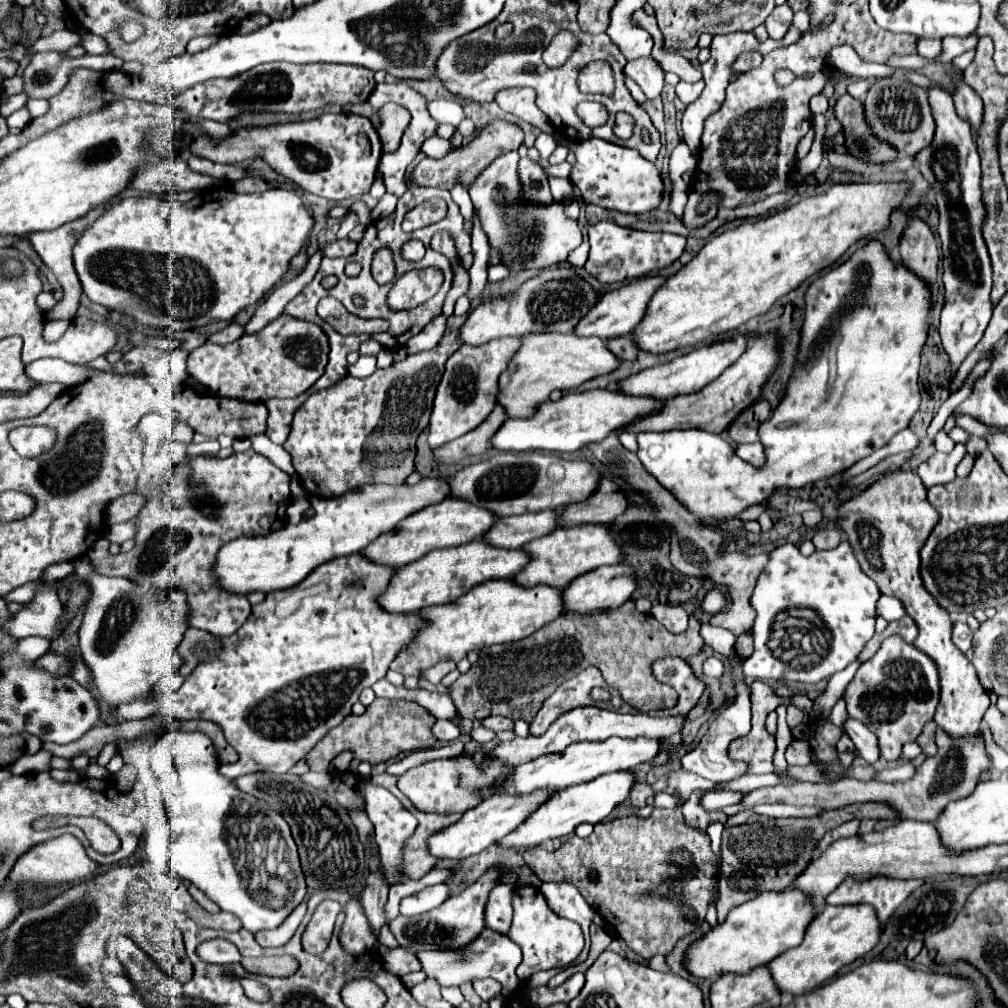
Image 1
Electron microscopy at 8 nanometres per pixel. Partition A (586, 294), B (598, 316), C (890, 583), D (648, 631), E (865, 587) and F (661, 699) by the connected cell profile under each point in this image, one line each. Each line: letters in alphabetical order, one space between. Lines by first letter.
A
B
C
D F
E

